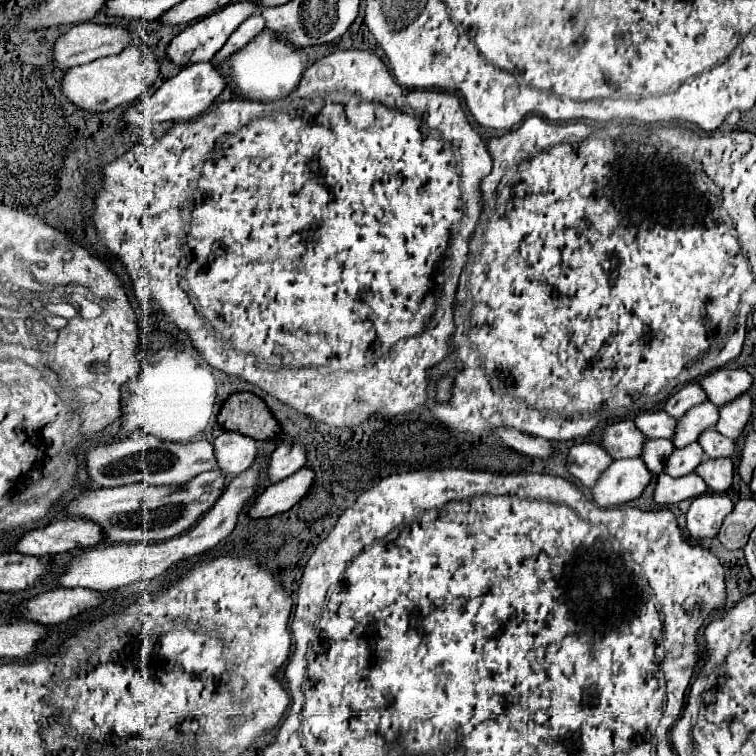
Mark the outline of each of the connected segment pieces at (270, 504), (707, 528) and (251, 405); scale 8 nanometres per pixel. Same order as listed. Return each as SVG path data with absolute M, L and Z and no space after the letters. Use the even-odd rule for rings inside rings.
M302 468L294 476L288 476L286 480L268 486L250 506L248 516L258 520L290 510L308 492L312 480L314 480L314 472L310 468Z
M702 494L692 500L686 514L686 528L692 540L714 538L722 526L722 520L732 512L734 504L728 494Z
M250 392L232 394L218 414L218 422L232 432L254 440L276 440L280 424L268 410L266 402Z

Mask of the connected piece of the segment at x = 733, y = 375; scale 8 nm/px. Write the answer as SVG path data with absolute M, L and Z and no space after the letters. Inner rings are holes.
M718 368L700 380L700 386L706 392L706 398L716 406L722 406L734 400L734 396L748 392L750 384L752 384L752 376L740 368L738 370Z

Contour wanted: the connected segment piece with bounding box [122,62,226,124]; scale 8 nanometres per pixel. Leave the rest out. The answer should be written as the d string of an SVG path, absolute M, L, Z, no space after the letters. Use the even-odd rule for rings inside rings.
M198 62L194 66L186 66L182 68L174 78L166 80L150 98L144 98L142 104L136 102L126 108L126 112L122 114L122 120L128 124L136 124L136 120L140 122L182 122L182 120L192 120L194 116L200 116L214 100L216 96L224 90L226 82L220 76L220 72L216 68L212 68L210 62Z

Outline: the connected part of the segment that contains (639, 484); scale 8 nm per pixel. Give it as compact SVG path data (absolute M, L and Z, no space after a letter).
M640 458L614 460L590 488L598 506L618 506L630 502L642 494L650 482L650 472Z

